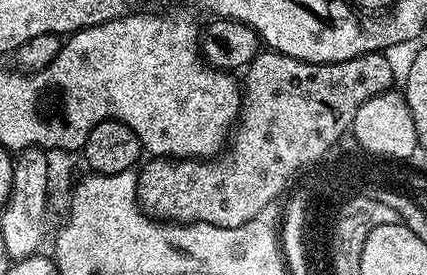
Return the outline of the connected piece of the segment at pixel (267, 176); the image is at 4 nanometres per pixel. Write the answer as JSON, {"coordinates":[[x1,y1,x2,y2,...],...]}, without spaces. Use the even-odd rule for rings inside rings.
{"coordinates":[[270,49,260,50,259,56,246,66,245,74,247,74,247,76,242,76,241,79,241,106,239,109,237,126,233,131,233,142,230,144,230,147,223,154,210,159,174,160,170,157,148,158,137,171,137,197,139,198,140,208,147,215,151,216,151,218,160,221,169,223,208,223,214,227,236,227,237,225,245,225,253,219,260,218,260,216,264,214,262,211,286,189,287,182,289,182,302,167,307,167,310,163,317,162,331,146,335,147,336,144,351,131,351,123,357,117,357,109,361,109,361,105,365,105,365,101,377,97,382,91,392,90,394,83,391,82,395,79,395,67,386,59,387,57,388,56,382,51,370,51,364,55,353,57,349,61,337,61,336,63,306,63,297,57,282,55,280,51,272,51]]}

